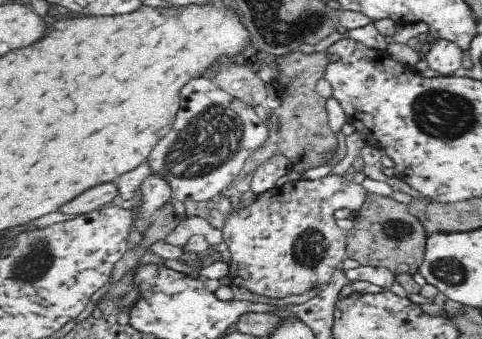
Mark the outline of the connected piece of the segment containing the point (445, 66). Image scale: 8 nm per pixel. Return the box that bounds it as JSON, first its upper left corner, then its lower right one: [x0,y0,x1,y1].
[425,40,462,77]

